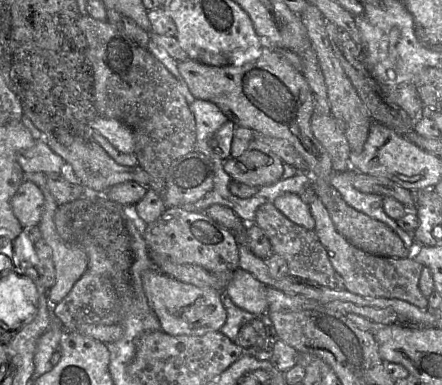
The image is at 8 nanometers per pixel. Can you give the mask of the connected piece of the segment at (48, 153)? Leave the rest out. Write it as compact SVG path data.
M36 140L33 146L21 151L17 155L17 162L23 172L44 174L62 174L73 183L80 183L71 166L57 154L43 140Z

